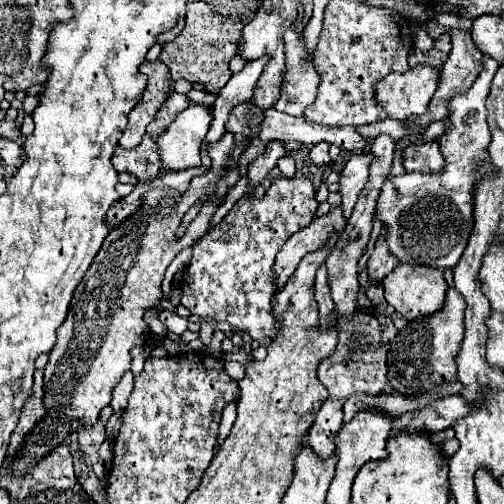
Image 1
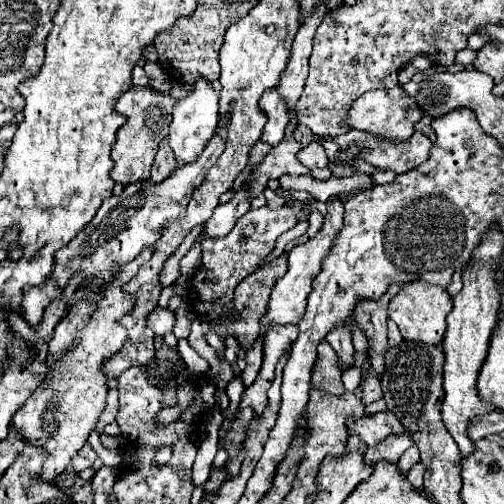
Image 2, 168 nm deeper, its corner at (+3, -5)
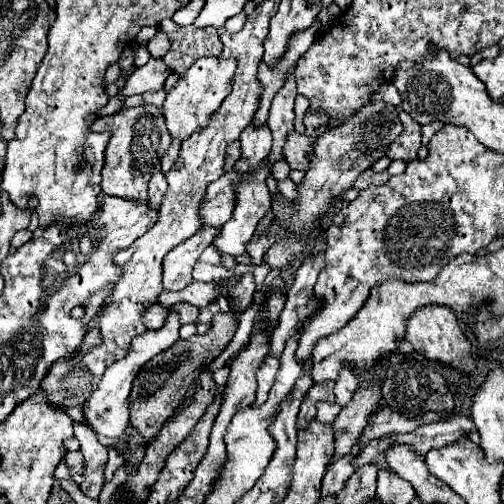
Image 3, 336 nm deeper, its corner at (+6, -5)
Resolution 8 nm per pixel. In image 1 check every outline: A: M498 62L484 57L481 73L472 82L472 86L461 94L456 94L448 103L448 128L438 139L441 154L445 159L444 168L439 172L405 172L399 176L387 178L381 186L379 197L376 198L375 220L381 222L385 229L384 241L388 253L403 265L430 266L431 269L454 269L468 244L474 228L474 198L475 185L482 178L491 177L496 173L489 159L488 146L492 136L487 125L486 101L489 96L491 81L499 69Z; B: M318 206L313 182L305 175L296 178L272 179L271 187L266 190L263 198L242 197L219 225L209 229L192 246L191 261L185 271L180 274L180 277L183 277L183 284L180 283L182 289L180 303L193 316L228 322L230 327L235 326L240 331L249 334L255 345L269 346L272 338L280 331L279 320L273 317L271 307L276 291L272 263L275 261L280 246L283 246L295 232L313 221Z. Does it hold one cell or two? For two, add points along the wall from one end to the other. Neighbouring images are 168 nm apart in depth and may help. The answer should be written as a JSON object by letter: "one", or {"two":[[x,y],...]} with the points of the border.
{"A":"one","B":"one"}

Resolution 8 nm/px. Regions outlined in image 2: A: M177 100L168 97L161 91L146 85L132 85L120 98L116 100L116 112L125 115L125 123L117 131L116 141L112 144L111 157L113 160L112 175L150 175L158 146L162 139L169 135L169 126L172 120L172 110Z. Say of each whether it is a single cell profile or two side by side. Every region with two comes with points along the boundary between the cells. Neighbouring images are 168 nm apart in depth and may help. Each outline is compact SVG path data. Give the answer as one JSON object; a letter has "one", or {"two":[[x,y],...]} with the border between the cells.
{"A":"one"}

